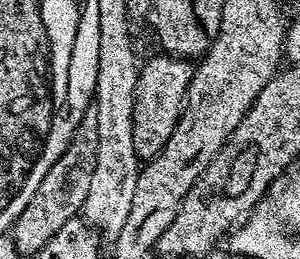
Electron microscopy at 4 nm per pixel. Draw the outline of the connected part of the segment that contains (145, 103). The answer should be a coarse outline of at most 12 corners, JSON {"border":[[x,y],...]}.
{"border":[[160,53],[137,72],[138,156],[164,147],[179,121],[194,64]]}

